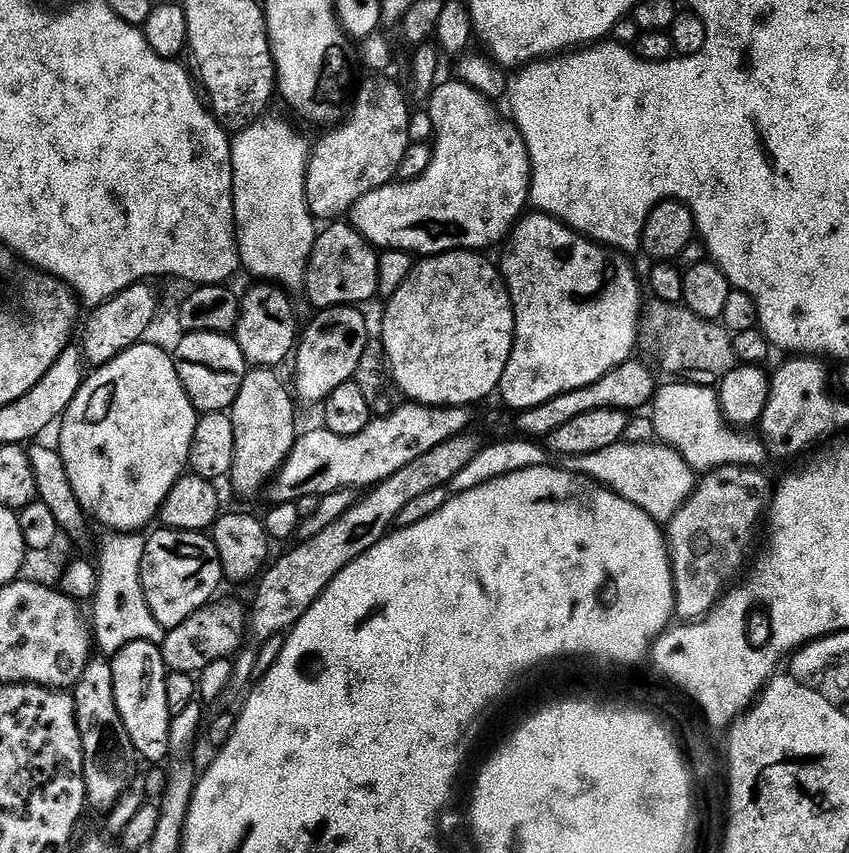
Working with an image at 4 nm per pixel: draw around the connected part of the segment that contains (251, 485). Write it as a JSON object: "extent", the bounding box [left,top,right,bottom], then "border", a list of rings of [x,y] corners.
{"extent":[230,368,298,496],"border":[[[267,368],[249,371],[230,409],[234,422],[234,462],[230,481],[244,496],[254,495],[267,480],[269,483],[275,477],[298,439],[297,401],[289,389],[289,393],[284,389],[283,382],[276,375],[275,371]]]}

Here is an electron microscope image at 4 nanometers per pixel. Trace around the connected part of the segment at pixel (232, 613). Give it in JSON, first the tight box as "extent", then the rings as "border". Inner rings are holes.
{"extent":[162,599,246,674],"border":[[[217,599],[199,608],[182,626],[171,629],[162,645],[165,668],[173,672],[199,674],[210,662],[227,660],[241,651],[246,636],[246,608],[236,600]]]}

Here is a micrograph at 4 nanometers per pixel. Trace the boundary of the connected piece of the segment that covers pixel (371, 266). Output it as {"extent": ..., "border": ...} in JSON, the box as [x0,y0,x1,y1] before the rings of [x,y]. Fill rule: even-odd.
{"extent":[302,222,380,309],"border":[[[332,222],[328,228],[319,233],[316,244],[312,248],[312,256],[308,259],[308,270],[302,285],[303,291],[308,291],[308,300],[313,309],[343,308],[345,306],[364,306],[367,300],[377,299],[380,287],[378,286],[378,262],[380,261],[377,249],[368,243],[368,239],[357,232],[348,222]]]}

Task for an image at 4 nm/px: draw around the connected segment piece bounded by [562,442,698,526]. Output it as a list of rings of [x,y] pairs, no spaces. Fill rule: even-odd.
[[[626,443],[607,446],[606,450],[594,450],[594,454],[569,456],[562,466],[567,472],[579,472],[582,476],[590,477],[614,494],[626,498],[626,502],[634,502],[634,506],[650,514],[650,518],[657,524],[667,526],[676,517],[678,510],[682,510],[684,503],[692,497],[698,483],[697,473],[693,472],[686,458],[682,458],[680,451],[669,444]]]

